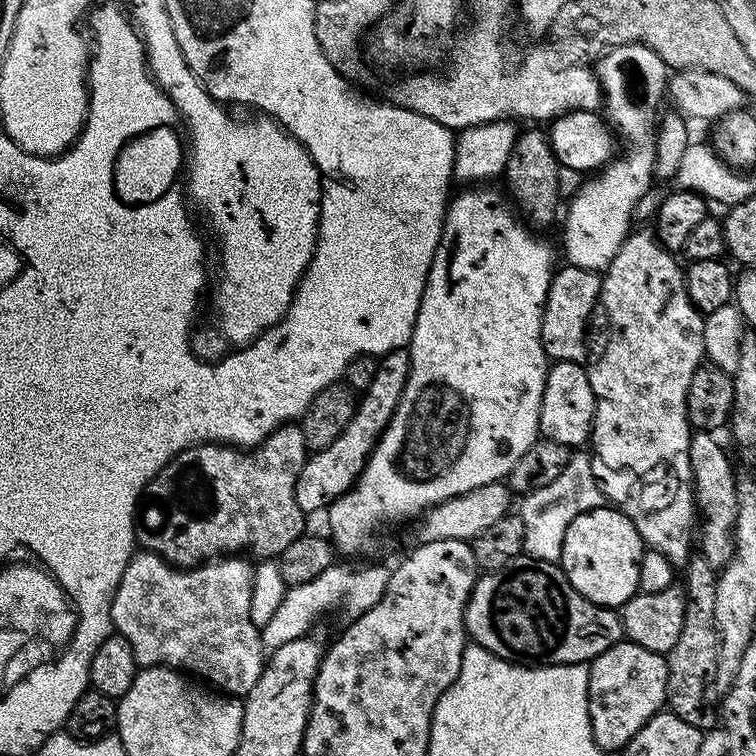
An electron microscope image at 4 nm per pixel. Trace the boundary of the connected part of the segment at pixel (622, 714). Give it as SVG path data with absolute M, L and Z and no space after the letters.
M624 638L620 643L610 646L602 654L598 654L588 664L588 717L594 742L601 753L619 753L642 730L642 726L651 716L665 707L668 699L668 662L665 653L646 650L646 646L638 646L633 640Z

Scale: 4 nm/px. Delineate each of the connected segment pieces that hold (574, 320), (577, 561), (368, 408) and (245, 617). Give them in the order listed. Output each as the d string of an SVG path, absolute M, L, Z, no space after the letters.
M569 266L557 267L548 287L548 297L542 314L542 346L549 361L574 362L584 364L588 356L588 344L584 335L588 332L588 319L592 311L597 311L600 298L601 277L586 269Z
M615 506L607 507L589 507L573 515L558 563L578 594L603 608L619 609L639 589L640 560L646 545L625 512Z
M393 348L377 359L374 382L370 382L370 386L359 397L354 418L346 422L346 430L342 430L342 434L338 434L330 446L311 453L302 466L302 474L298 474L296 501L304 513L323 513L339 496L346 495L359 480L370 454L375 450L380 435L386 430L402 398L402 390L406 390L411 365L412 357L408 348Z
M140 550L133 555L132 561L128 563L126 570L122 574L122 582L118 582L116 587L114 602L112 603L112 626L119 635L126 638L126 642L130 642L130 650L134 650L134 658L141 669L163 666L177 670L184 669L189 673L197 672L197 674L192 674L199 677L201 681L215 686L221 693L233 698L243 698L247 696L250 690L254 690L254 686L258 682L258 678L262 674L266 663L266 649L261 629L256 628L250 618L250 594L252 593L252 574L254 568L253 565L250 566L246 561L240 559L244 558L220 558L215 562L205 562L195 568L181 570L169 564L167 560L163 560L155 552Z

